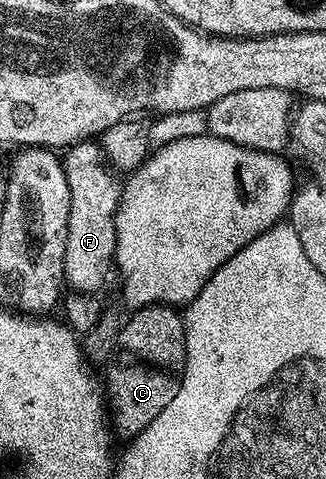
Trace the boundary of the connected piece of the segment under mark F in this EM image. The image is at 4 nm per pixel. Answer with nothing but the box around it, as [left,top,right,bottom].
[63,140,122,294]

